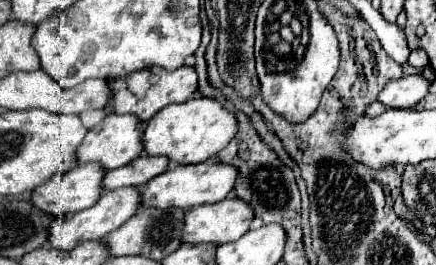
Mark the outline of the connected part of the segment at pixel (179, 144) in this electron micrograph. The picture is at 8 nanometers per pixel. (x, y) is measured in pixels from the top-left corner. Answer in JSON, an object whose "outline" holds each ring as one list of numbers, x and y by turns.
{"outline":[[196,93,190,101,178,105,166,105,160,109,144,129,144,149,148,155,166,155,176,163,202,163,212,159,226,147,238,131,238,119,220,101]]}

